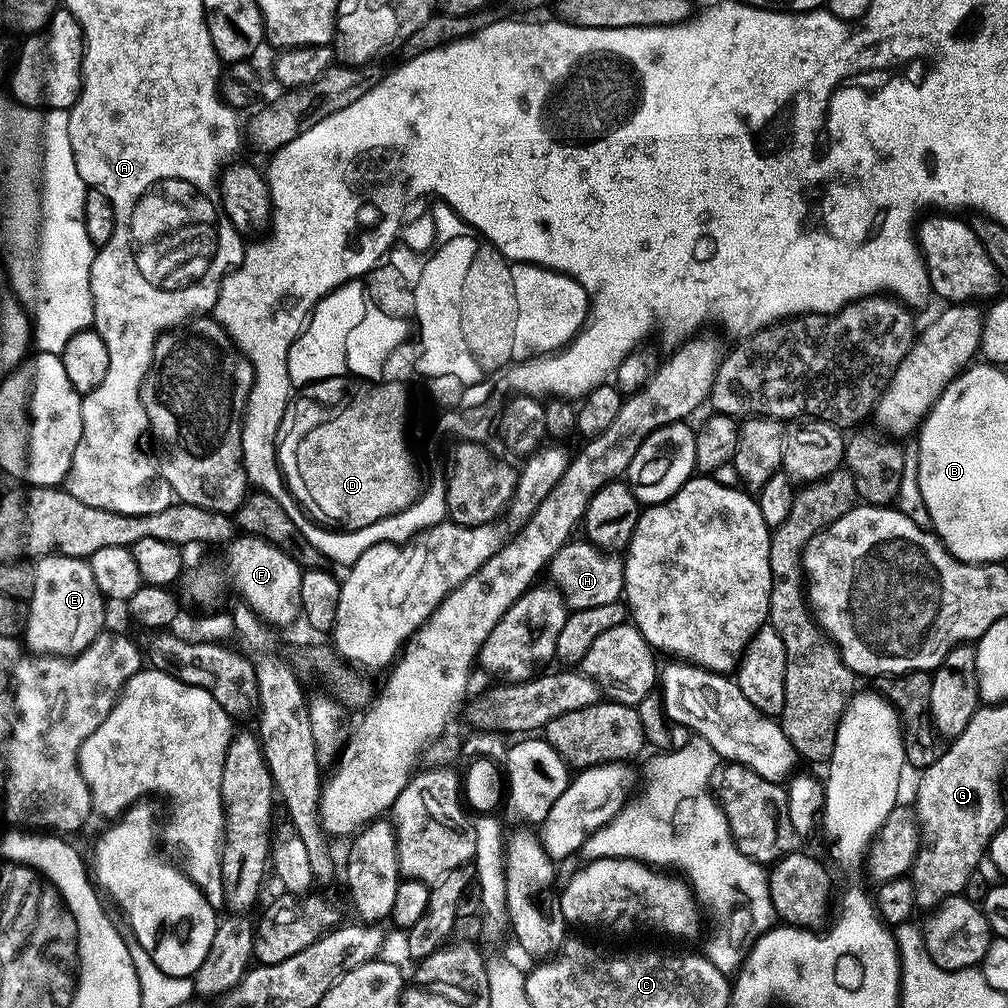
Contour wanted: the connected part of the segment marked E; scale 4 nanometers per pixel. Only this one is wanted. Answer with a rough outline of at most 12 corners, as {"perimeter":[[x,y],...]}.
{"perimeter":[[39,557],[27,635],[77,656],[106,628],[89,561]]}

